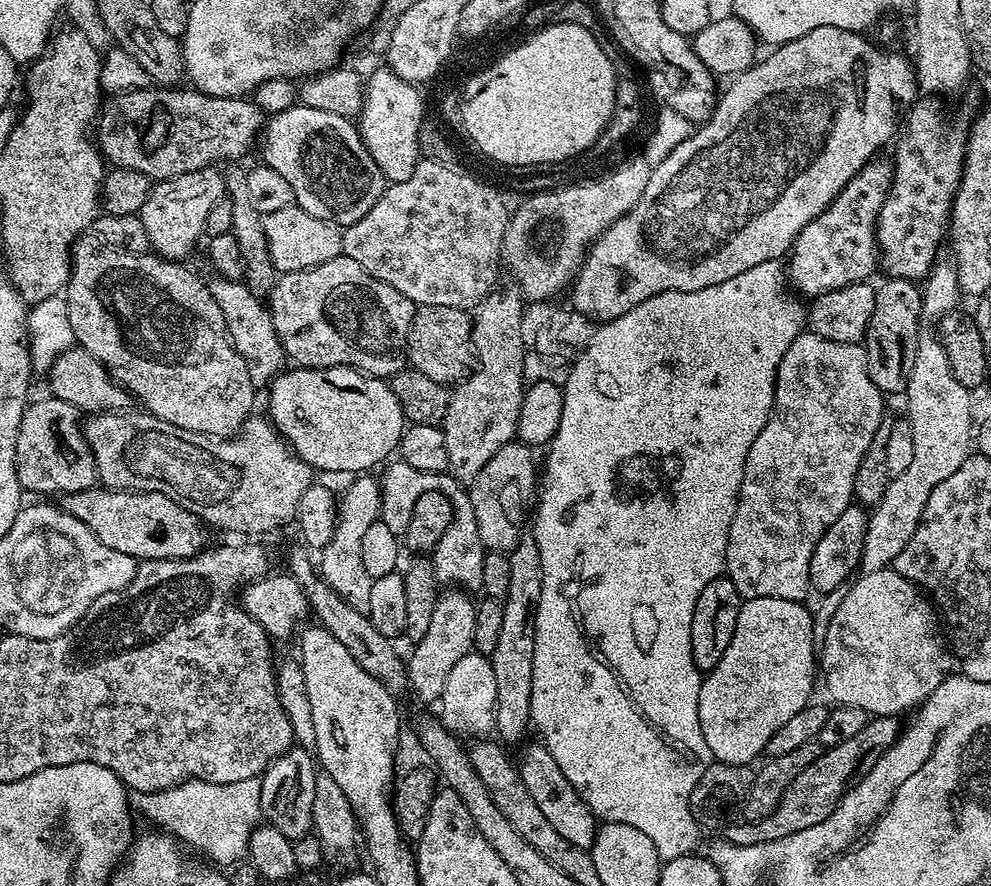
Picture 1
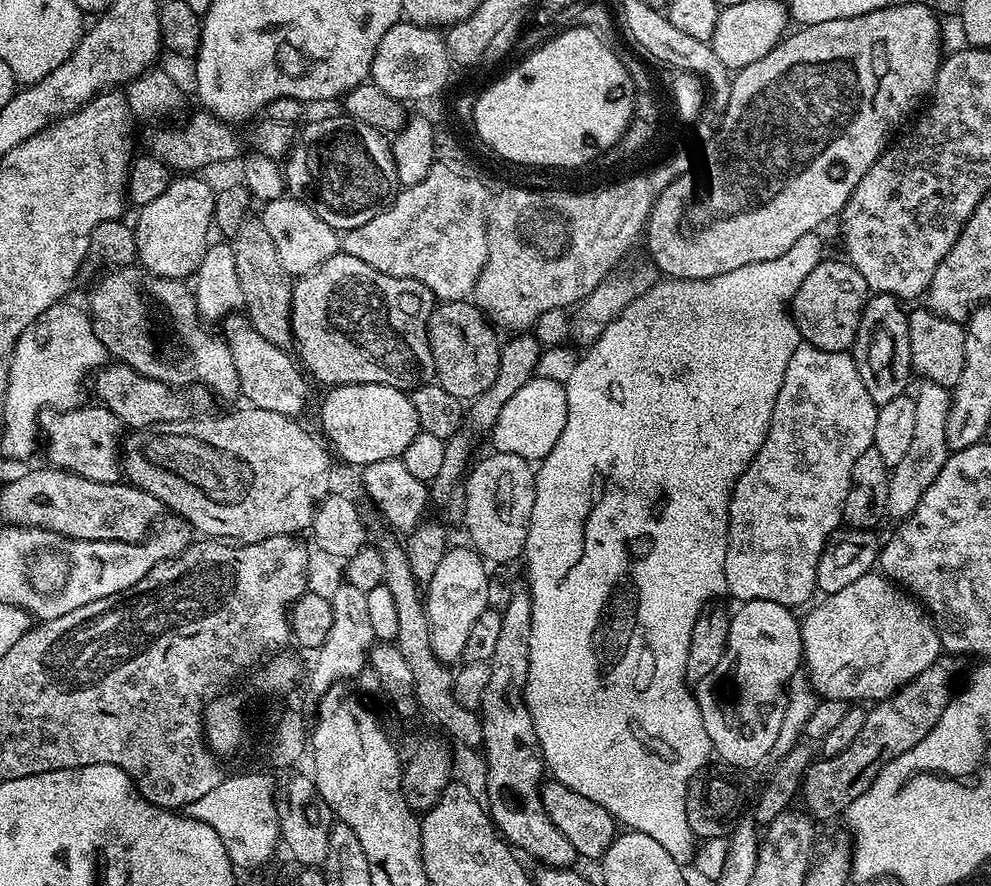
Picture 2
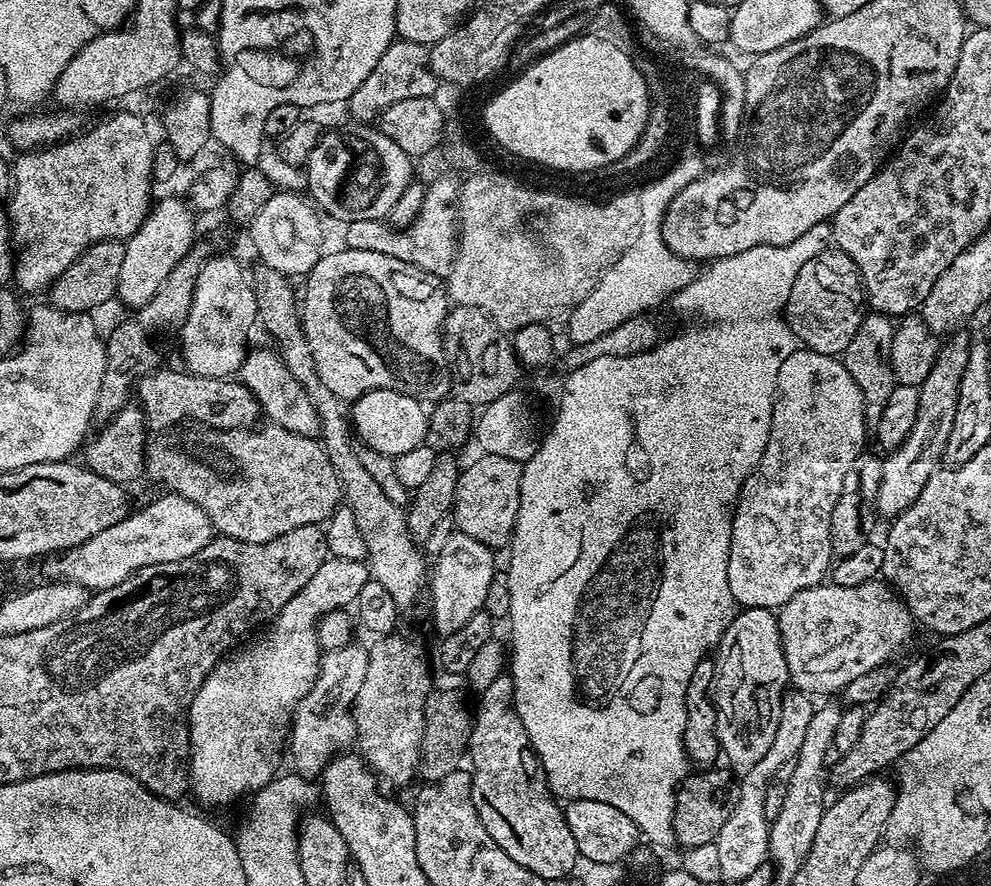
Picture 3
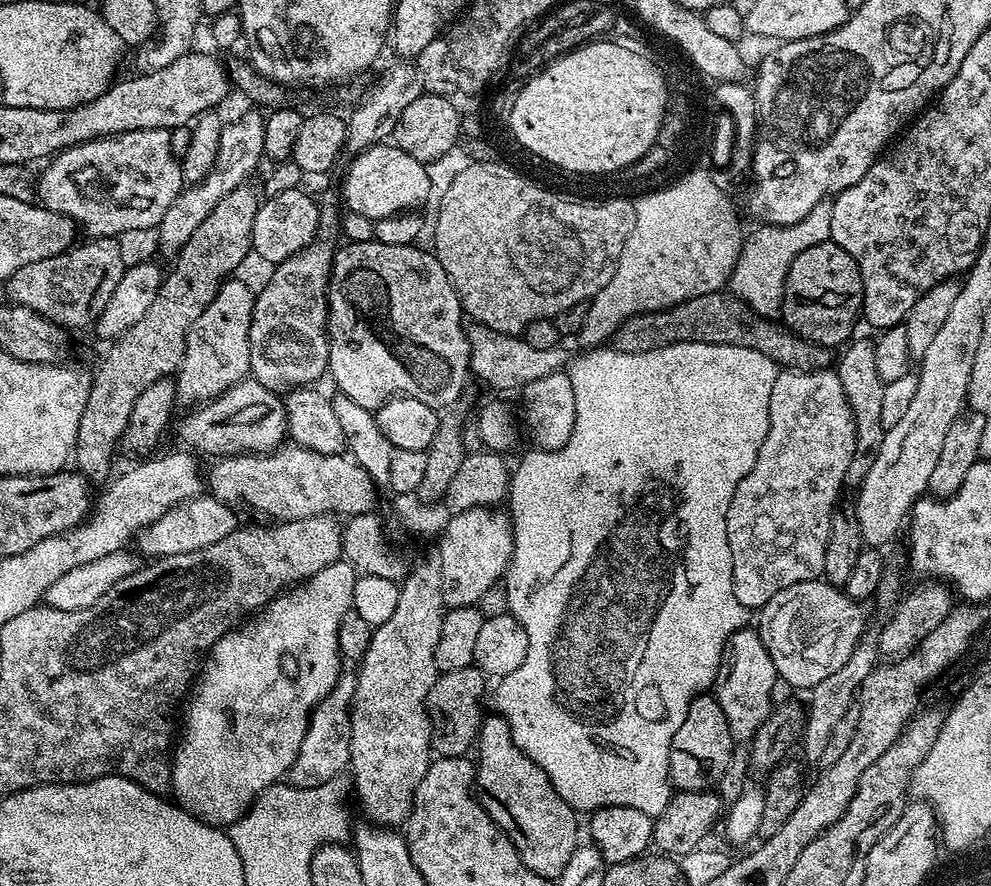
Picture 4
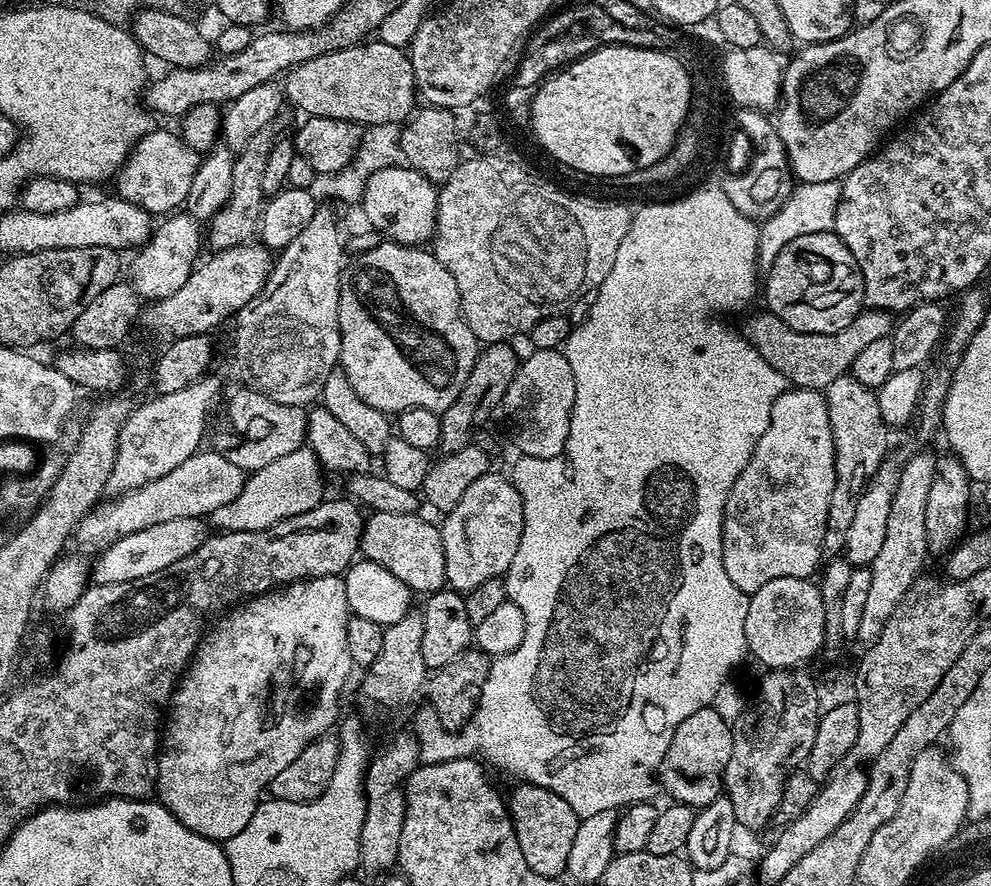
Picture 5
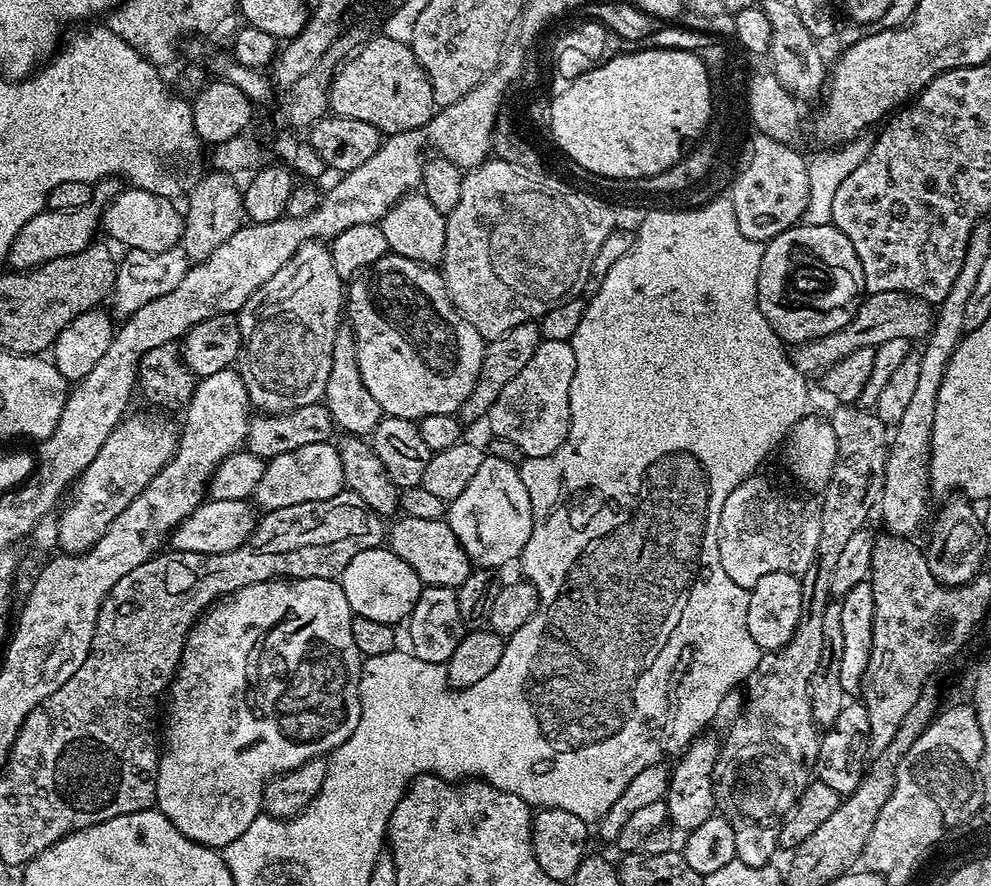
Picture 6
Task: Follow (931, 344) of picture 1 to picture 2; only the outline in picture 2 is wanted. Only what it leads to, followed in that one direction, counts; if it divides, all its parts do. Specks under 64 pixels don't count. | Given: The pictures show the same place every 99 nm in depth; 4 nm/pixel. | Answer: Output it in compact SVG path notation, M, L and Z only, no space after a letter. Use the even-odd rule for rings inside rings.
M931 382L921 383L921 388L914 392L918 419L914 426L914 439L910 441L910 451L906 458L891 469L888 481L887 513L896 520L904 519L917 508L922 494L938 478L938 470L948 461L950 451L947 446L946 426L948 412L951 410L952 398L949 389Z

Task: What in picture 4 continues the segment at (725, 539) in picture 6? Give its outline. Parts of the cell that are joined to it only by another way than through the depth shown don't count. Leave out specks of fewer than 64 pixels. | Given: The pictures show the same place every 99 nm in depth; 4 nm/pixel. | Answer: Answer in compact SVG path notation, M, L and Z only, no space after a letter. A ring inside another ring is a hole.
M786 368L777 371L774 378L774 390L770 394L770 426L766 430L766 442L762 442L762 450L758 450L758 458L754 462L750 474L746 474L746 478L742 478L742 482L738 482L738 490L734 490L734 498L730 498L730 510L726 510L726 538L730 542L734 594L738 594L738 602L742 602L742 606L746 606L749 610L759 610L763 604L770 602L770 598L774 598L774 594L778 594L778 590L786 590L786 586L794 586L798 582L815 580L823 573L832 513L837 511L836 499L840 496L840 487L845 487L855 449L854 414L850 410L846 390L842 390L842 382L836 376L835 371L828 368L811 370Z

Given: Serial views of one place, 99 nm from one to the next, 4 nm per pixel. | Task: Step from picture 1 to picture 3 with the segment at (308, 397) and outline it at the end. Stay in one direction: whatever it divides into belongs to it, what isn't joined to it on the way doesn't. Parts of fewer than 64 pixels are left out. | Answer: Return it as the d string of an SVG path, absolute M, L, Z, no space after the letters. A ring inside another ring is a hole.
M392 388L370 390L358 397L351 405L351 427L354 432L356 430L355 435L361 445L395 458L398 454L406 454L406 450L414 450L414 446L425 443L430 432L430 416L426 408L424 412L424 408L425 405L421 401L414 399L412 396L407 396L405 392L395 392Z

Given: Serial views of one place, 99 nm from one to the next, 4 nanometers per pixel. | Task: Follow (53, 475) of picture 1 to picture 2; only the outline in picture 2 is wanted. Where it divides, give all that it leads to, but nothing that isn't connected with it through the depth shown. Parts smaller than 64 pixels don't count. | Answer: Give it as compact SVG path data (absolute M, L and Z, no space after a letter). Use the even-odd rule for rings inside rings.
M95 407L49 410L41 415L42 436L48 439L47 463L94 482L115 484L122 476L122 425L108 408Z

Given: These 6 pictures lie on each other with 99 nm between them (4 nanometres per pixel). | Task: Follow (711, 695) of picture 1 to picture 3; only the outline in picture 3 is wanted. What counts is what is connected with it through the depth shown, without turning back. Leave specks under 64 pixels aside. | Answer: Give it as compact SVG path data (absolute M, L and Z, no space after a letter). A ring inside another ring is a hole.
M740 608L736 616L730 622L730 626L726 626L726 630L722 634L720 643L714 649L714 663L716 669L712 675L712 705L716 708L716 737L720 743L720 751L723 759L726 761L727 767L731 769L737 777L746 774L746 770L751 770L755 764L766 755L766 750L770 750L770 742L774 738L774 733L778 730L778 710L780 709L780 696L784 689L789 687L788 667L786 666L786 658L782 650L782 638L778 630L778 622L776 621L777 613L770 608Z

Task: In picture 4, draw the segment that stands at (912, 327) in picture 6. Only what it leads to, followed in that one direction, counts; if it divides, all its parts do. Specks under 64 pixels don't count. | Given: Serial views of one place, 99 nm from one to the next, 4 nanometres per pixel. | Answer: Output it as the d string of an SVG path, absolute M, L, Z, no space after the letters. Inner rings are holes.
M724 290L698 294L686 302L664 308L660 312L639 312L637 316L623 320L614 333L614 346L620 352L649 352L666 344L687 340L703 344L742 346L751 352L766 354L766 358L770 358L773 365L781 369L828 368L834 360L834 356L831 356L833 353L823 345L811 344L801 336L795 336L783 323L775 319L757 316L746 301L739 300Z

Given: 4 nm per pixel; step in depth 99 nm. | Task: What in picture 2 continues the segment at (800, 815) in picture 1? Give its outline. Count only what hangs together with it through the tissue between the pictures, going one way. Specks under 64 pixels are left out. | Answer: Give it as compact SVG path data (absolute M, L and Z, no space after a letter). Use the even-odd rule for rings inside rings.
M944 662L931 664L929 668L922 670L922 674L918 674L918 678L914 678L909 684L903 684L893 696L875 701L868 708L862 731L854 737L850 746L846 746L846 750L842 750L842 754L813 759L802 785L802 800L804 796L808 803L806 811L813 821L843 817L849 806L862 798L862 794L866 794L874 778L891 760L918 746L918 742L922 742L922 738L926 738L926 734L934 730L948 701L953 699L954 688L951 688L951 684L952 672Z

